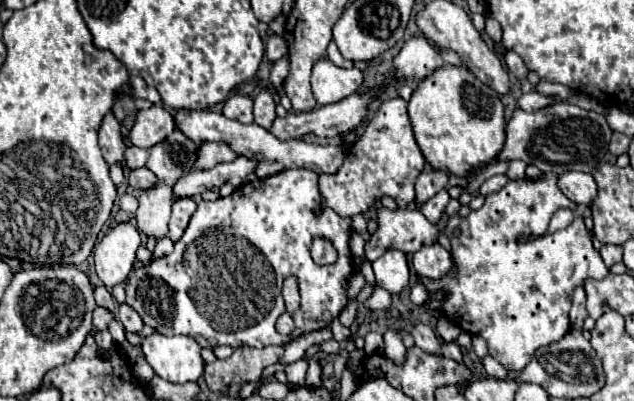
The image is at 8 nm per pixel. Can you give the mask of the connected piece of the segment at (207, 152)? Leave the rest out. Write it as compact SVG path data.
M219 141L219 143L203 143L199 147L199 157L195 167L197 169L211 169L219 163L227 163L227 161L235 161L235 157L239 157L227 143Z

